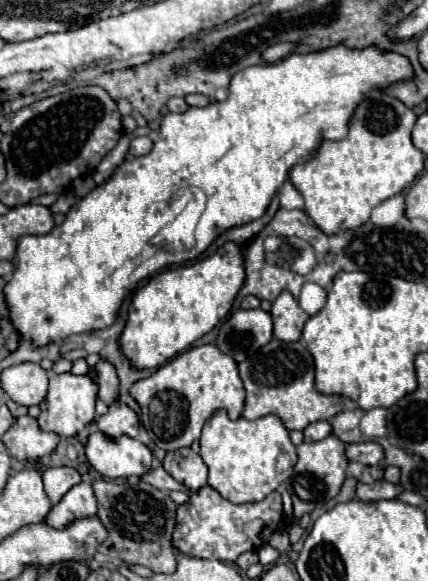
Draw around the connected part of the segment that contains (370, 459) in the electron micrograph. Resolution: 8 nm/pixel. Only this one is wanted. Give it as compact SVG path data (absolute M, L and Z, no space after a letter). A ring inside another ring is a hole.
M361 442L347 446L349 462L361 462L367 466L377 466L385 458L385 450L377 442Z

